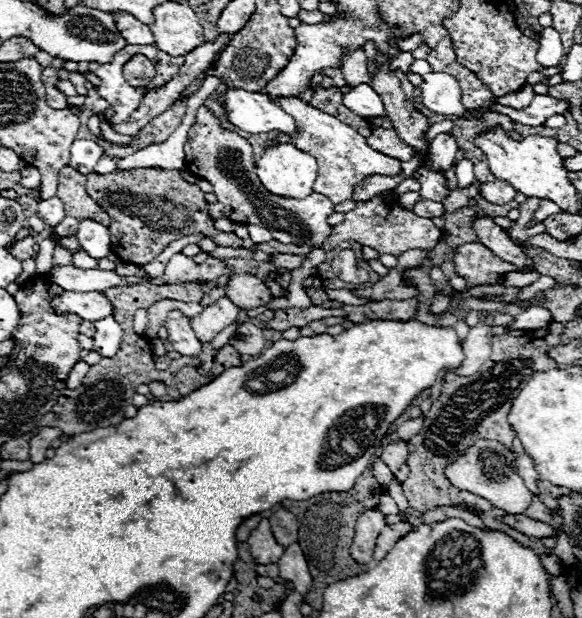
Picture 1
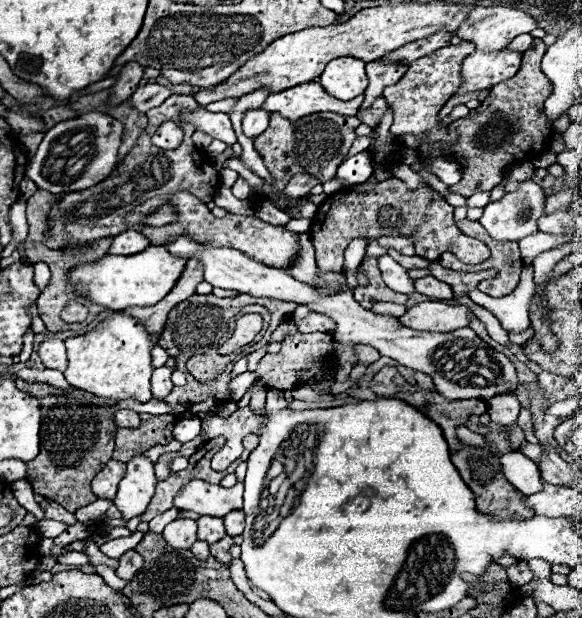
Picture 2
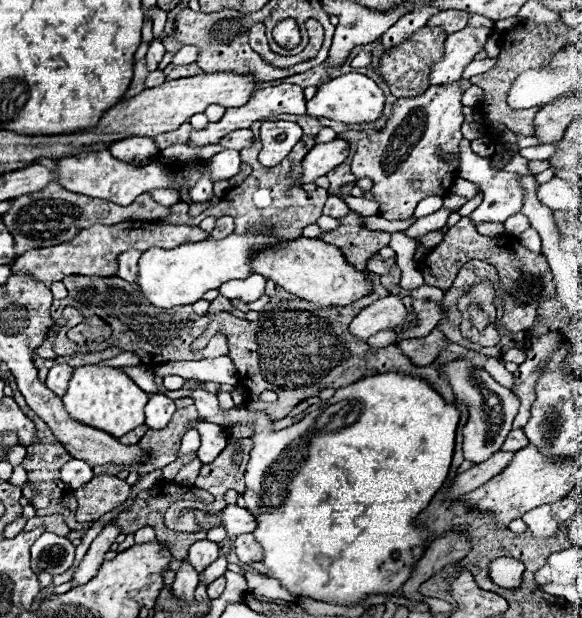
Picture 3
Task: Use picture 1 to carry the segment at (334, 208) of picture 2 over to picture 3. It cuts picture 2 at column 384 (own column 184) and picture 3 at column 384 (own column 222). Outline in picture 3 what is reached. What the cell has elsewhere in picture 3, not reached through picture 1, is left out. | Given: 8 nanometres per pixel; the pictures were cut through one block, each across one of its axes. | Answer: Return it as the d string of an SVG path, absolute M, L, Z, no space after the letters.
M350 212L346 218L340 218L340 226L322 236L324 242L338 246L350 264L356 268L366 268L366 260L372 258L380 248L388 246L388 232L372 232L360 226L360 216Z

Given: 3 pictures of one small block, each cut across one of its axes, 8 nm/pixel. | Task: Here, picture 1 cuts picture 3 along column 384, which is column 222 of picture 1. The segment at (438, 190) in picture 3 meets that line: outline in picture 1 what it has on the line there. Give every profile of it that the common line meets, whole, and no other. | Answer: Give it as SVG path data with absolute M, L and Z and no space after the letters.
M206 106L198 108L196 122L188 130L188 142L184 146L186 170L194 176L204 178L212 184L216 204L208 204L210 218L226 218L234 224L258 224L272 232L274 240L282 244L312 244L322 246L322 242L330 236L330 228L326 218L334 212L334 204L326 200L326 196L312 192L310 196L296 200L274 196L268 192L256 176L256 162L252 144L240 134L224 128L220 118L214 116Z

